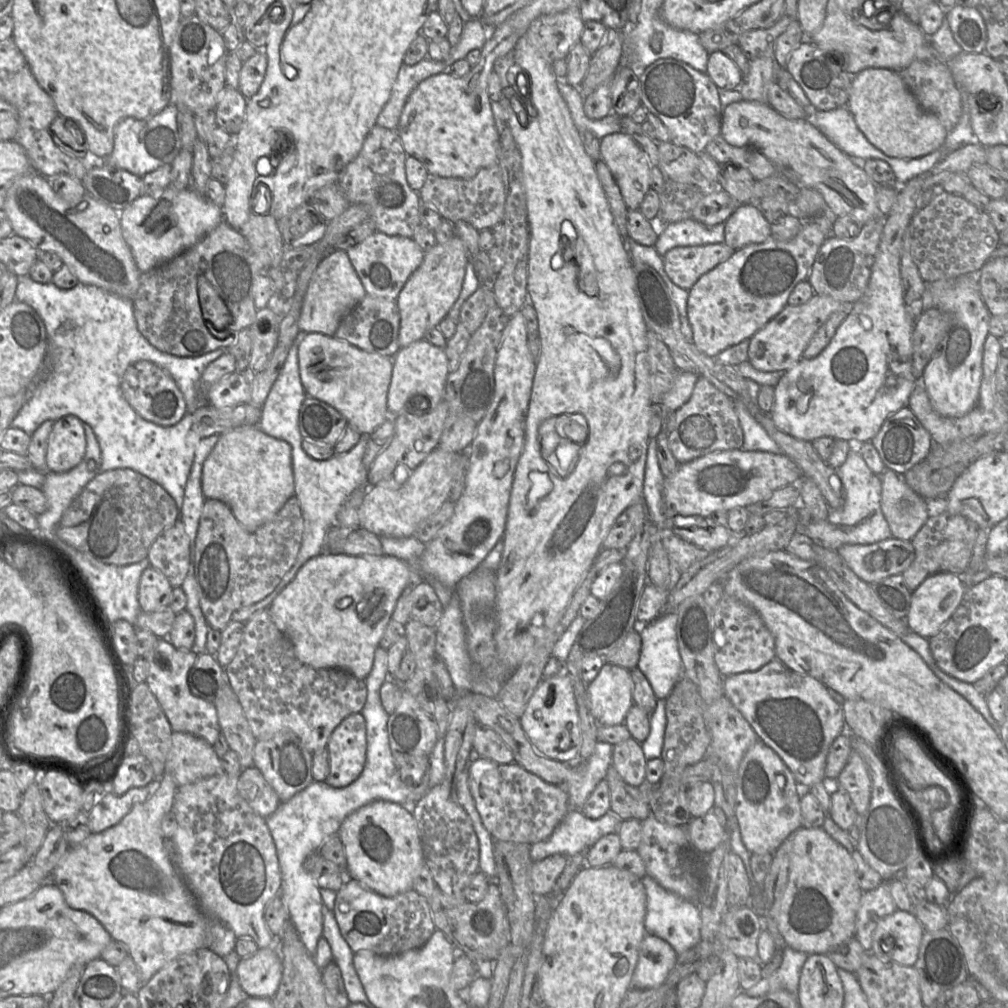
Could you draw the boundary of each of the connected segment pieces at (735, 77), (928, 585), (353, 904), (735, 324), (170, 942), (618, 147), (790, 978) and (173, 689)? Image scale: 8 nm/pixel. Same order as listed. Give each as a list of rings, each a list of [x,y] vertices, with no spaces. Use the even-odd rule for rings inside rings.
[[[721,51],[709,55],[706,73],[717,88],[722,90],[736,90],[743,82],[738,67]]]
[[[940,572],[928,576],[912,592],[910,610],[905,620],[910,631],[929,640],[934,637],[953,615],[963,598],[965,585],[960,577],[949,572]]]
[[[347,879],[337,892],[333,912],[342,936],[354,953],[370,950],[385,956],[400,954],[422,947],[436,930],[427,899],[415,890],[386,897],[353,879]]]
[[[803,222],[798,234],[789,241],[769,238],[763,243],[750,244],[736,250],[725,262],[702,275],[689,290],[687,315],[695,348],[708,357],[716,357],[723,350],[750,339],[787,305],[794,287],[806,281],[817,253],[828,237],[814,222]]]
[[[165,772],[160,779],[155,779],[151,784],[153,788],[152,794],[146,801],[135,805],[115,826],[101,833],[91,833],[80,845],[77,845],[74,848],[70,848],[54,868],[50,876],[50,881],[48,881],[55,884],[61,890],[69,907],[76,910],[85,911],[94,916],[107,930],[114,941],[121,942],[128,948],[129,956],[133,959],[138,968],[138,971],[140,972],[142,986],[145,985],[161,968],[166,966],[179,955],[208,947],[208,916],[198,905],[195,896],[186,884],[178,866],[169,858],[165,848],[164,836],[161,830],[162,818],[166,813],[172,811],[174,797],[178,786],[172,776]]]
[[[614,133],[600,140],[601,159],[613,174],[629,210],[639,210],[650,189],[651,165],[633,139]]]
[[[785,944],[782,948],[780,967],[767,978],[762,978],[753,987],[741,992],[749,997],[760,997],[769,992],[787,990],[797,998],[800,973],[808,955]]]
[[[158,638],[154,648],[142,655],[148,663],[146,683],[163,709],[173,732],[186,732],[205,739],[210,745],[221,732],[217,711],[213,703],[194,696],[188,685],[188,673],[197,654],[191,650],[175,648],[167,638]]]

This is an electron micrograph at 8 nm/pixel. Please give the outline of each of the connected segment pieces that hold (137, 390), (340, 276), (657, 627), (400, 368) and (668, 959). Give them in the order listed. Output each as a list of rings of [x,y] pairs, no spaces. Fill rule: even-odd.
[[[141,360],[130,365],[120,384],[121,393],[128,404],[143,419],[161,426],[172,426],[186,414],[184,397],[173,378],[157,365]]]
[[[337,250],[317,266],[307,291],[298,321],[299,332],[334,336],[342,319],[365,297],[365,289],[345,251]]]
[[[677,614],[659,615],[650,623],[639,625],[641,651],[637,668],[645,675],[652,690],[660,700],[666,700],[677,681],[683,676],[683,663],[676,635]]]
[[[418,340],[406,347],[400,347],[392,358],[392,376],[387,395],[387,409],[390,416],[396,417],[400,413],[406,413],[405,409],[409,400],[415,396],[427,398],[429,407],[423,412],[430,412],[445,399],[448,376],[448,359],[443,348],[425,340]]]
[[[647,933],[639,947],[631,988],[652,989],[668,978],[677,960],[677,953],[666,941]]]

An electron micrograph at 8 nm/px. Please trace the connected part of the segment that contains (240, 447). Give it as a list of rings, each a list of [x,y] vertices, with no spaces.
[[[242,426],[221,434],[203,463],[201,484],[206,499],[226,503],[243,528],[248,532],[254,532],[272,520],[295,495],[291,447],[287,442],[263,433],[257,426]]]

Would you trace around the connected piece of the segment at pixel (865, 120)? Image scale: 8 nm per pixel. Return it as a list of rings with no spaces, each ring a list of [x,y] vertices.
[[[867,68],[860,71],[851,81],[846,108],[866,139],[888,157],[922,157],[940,149],[946,140],[947,131],[939,118],[925,111],[900,73],[890,69]]]

